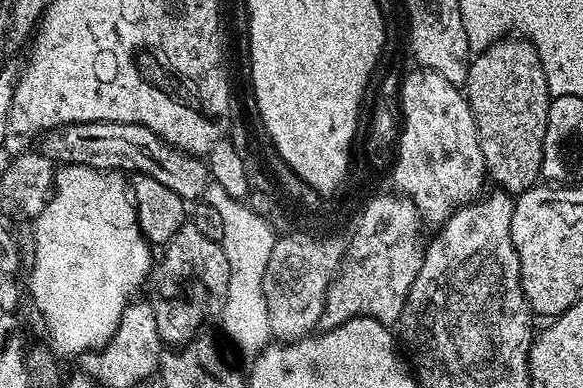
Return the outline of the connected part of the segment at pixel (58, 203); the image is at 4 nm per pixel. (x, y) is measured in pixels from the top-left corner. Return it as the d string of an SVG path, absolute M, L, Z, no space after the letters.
M64 165L62 171L64 174L61 177L59 174L55 178L54 188L44 208L34 217L36 226L32 229L32 274L28 277L28 293L32 296L32 301L36 304L45 327L48 328L47 340L52 346L52 352L67 359L75 353L83 355L102 349L104 344L114 336L118 323L122 319L122 311L128 306L128 302L139 294L136 292L149 280L154 264L154 249L149 245L144 233L140 230L140 224L136 221L136 202L132 199L129 182L119 172L91 169L85 165Z

